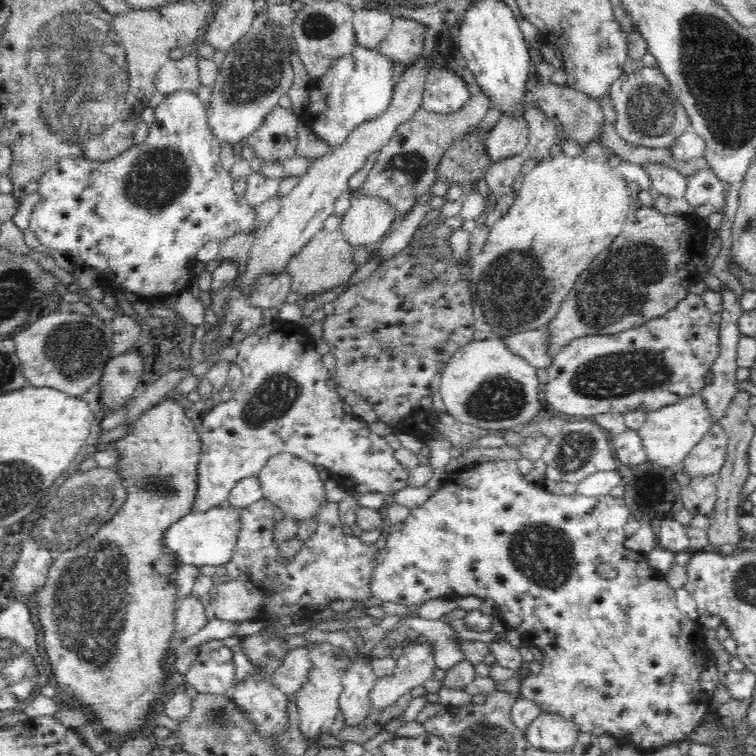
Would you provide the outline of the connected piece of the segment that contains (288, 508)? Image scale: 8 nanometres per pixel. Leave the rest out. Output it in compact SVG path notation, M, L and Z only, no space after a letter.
M280 454L274 458L270 458L258 476L261 481L264 501L269 502L276 510L280 510L283 520L291 520L298 525L302 524L302 522L317 520L320 517L320 510L326 506L326 502L329 502L326 497L325 482L320 480L317 467L312 463L304 462L296 458L292 454Z

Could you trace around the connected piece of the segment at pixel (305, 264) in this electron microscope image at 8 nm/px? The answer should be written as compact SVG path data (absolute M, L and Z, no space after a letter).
M319 230L302 250L288 262L285 273L290 277L290 286L292 291L297 291L303 296L338 288L346 284L352 274L356 272L356 264L352 257L352 245L344 238L344 235L338 230Z

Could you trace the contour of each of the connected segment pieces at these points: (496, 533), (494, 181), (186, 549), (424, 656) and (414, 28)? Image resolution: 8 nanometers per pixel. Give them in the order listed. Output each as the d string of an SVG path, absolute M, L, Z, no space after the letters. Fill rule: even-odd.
M492 458L492 460L484 460L484 462L480 462L480 464L472 464L472 468L466 468L465 470L460 470L459 472L449 474L449 476L446 477L442 482L439 490L436 491L428 501L422 504L420 508L409 510L406 518L403 518L400 522L391 523L389 537L387 538L385 546L381 548L380 553L378 554L378 564L376 564L374 578L372 578L372 589L374 589L376 597L383 600L383 602L400 602L408 606L411 606L412 604L419 606L419 604L422 604L427 600L432 600L432 598L436 597L457 599L458 597L463 597L466 595L474 595L482 600L494 600L494 614L498 614L502 621L504 621L504 628L506 628L506 631L514 630L514 632L518 632L525 646L535 646L536 648L539 648L540 652L543 654L543 659L541 660L541 671L538 674L525 677L524 680L522 680L520 689L521 698L527 700L528 702L534 703L542 713L559 714L565 719L574 721L582 732L592 732L592 734L597 736L602 734L610 734L617 740L619 738L626 738L625 740L623 739L622 742L619 742L620 745L636 745L638 748L642 748L642 750L653 750L653 752L660 750L660 748L666 748L666 746L672 746L672 744L676 745L681 740L684 740L688 734L692 734L692 732L696 730L696 726L700 724L700 720L706 716L706 710L709 709L708 704L706 704L706 700L702 700L702 698L700 698L700 694L702 694L703 690L700 688L700 684L698 683L700 673L707 667L706 661L708 653L705 653L704 650L702 650L702 646L700 646L700 644L698 644L698 640L696 640L695 622L690 620L687 617L687 614L684 614L677 607L677 598L674 588L670 588L670 584L668 584L668 580L666 580L666 577L664 577L663 573L657 571L652 565L650 565L648 557L644 558L644 556L640 556L639 553L632 554L632 550L624 548L624 545L622 544L623 538L626 536L624 524L626 524L629 519L629 512L624 504L623 498L614 498L610 494L597 498L591 498L577 493L574 493L570 496L552 496L551 494L547 493L540 486L540 484L527 482L527 480L524 479L523 474L520 473L520 470L516 465L516 461L517 460L513 459L496 460L496 458ZM602 562L610 562L612 566L618 570L618 576L615 579L604 580L600 578L596 572L596 568Z
M525 154L506 158L496 164L491 164L484 174L484 178L492 192L498 197L508 194L514 189L514 182L519 179L520 167L526 158Z
M232 504L227 508L216 505L207 509L193 510L178 522L174 522L169 530L166 530L164 539L168 547L176 551L182 565L193 564L200 568L226 564L236 550L240 532L242 532L242 508Z
M428 641L422 644L412 642L403 647L403 653L396 659L391 676L377 678L372 688L372 710L392 705L403 694L433 678L436 670L434 652L434 644Z
M394 16L391 30L388 33L388 36L384 39L384 42L380 44L378 51L390 55L390 57L394 58L394 60L396 60L396 62L403 68L407 67L421 56L427 31L431 31L431 29L418 20L412 18L398 18Z

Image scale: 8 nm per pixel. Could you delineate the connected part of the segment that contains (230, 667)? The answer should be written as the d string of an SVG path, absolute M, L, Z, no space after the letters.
M228 646L215 651L202 652L193 668L185 673L185 682L199 694L229 695L234 688L236 664L234 652Z

